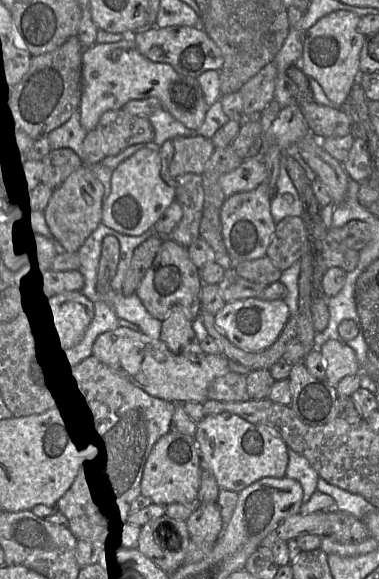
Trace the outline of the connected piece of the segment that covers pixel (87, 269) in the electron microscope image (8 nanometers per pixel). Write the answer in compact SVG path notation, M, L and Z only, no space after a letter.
M100 222L99 226L78 250L80 259L79 270L85 278L82 292L93 303L106 301L106 297L97 289L96 273L98 271L103 240L106 236L113 235L111 231L113 229Z

